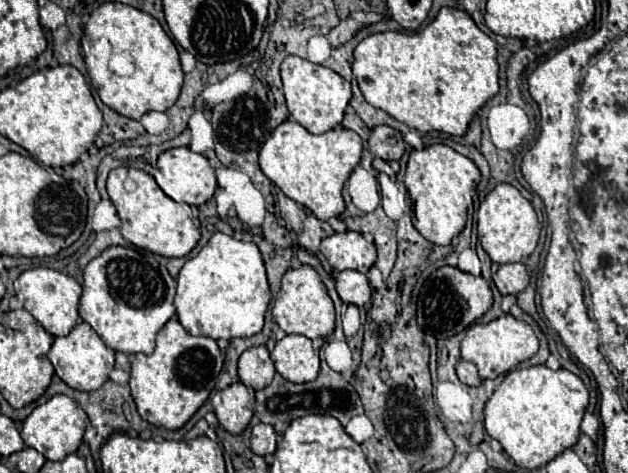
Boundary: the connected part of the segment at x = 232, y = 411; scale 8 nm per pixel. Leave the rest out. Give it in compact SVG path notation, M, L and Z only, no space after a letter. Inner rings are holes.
M241 382L216 392L211 404L219 424L231 434L241 434L253 416L249 390Z

